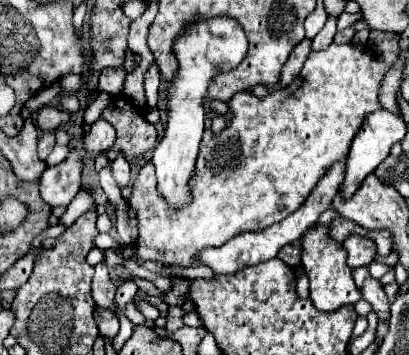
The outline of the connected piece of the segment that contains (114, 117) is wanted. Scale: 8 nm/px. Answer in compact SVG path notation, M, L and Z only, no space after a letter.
M114 100L102 110L102 118L116 130L116 142L108 150L108 158L114 160L118 154L130 154L136 158L156 146L156 128L144 118L142 108L136 108L130 100Z

